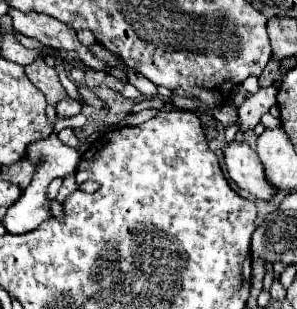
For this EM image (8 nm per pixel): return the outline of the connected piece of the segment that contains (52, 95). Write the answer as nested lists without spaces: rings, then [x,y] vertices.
[[[38,58],[30,66],[24,66],[24,70],[26,70],[26,76],[30,78],[30,82],[36,84],[36,88],[40,88],[44,92],[48,104],[54,106],[54,104],[58,104],[58,100],[62,100],[66,96],[66,90],[58,80],[56,70],[52,66],[48,66],[42,58]]]

